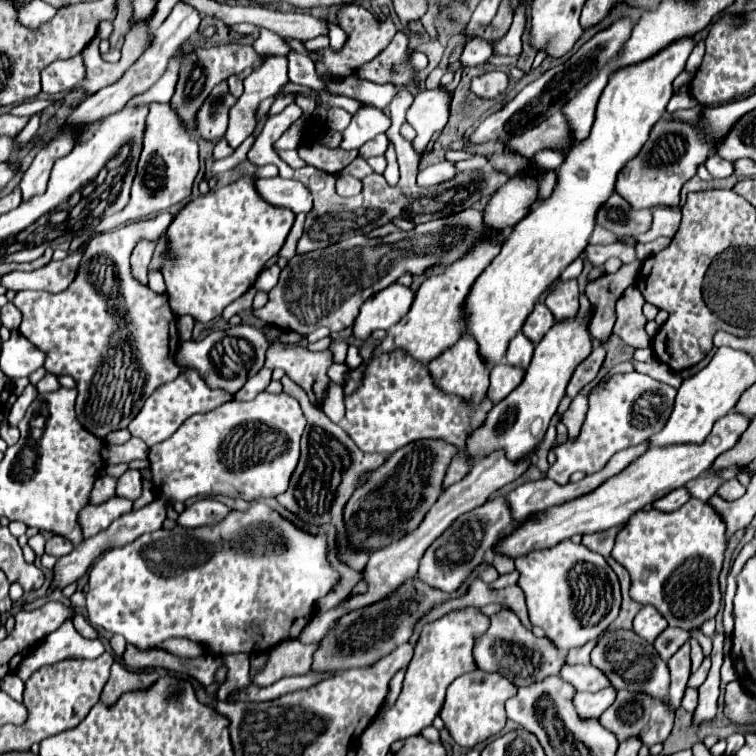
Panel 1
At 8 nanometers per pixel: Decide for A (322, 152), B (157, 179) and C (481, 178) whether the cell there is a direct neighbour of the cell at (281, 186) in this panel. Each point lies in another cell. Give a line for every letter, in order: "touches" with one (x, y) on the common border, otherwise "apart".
A: apart
B: apart
C: touches (303, 185)

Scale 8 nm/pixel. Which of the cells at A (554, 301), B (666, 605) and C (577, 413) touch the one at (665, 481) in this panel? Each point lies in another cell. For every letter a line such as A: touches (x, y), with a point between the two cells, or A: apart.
A: apart
B: touches (630, 515)
C: apart

